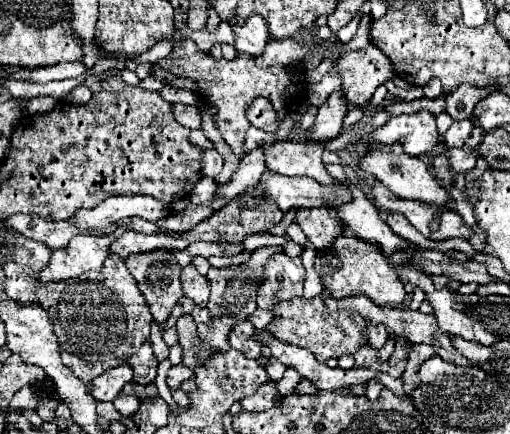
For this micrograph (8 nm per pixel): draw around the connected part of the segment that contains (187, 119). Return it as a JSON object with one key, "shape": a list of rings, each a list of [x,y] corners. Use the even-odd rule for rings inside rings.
{"shape":[[[175,104],[173,106],[175,118],[179,124],[187,128],[201,128],[201,110],[197,106],[185,106],[185,104]]]}

